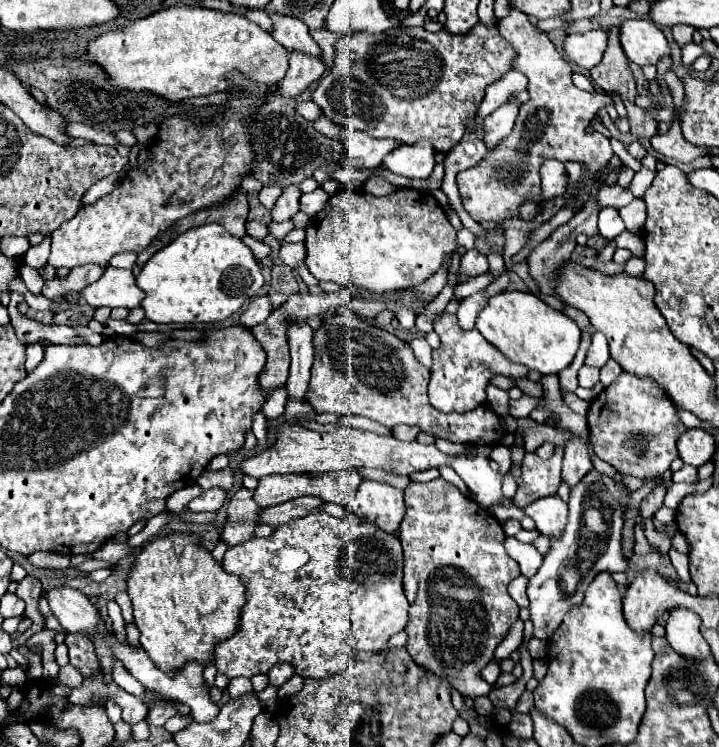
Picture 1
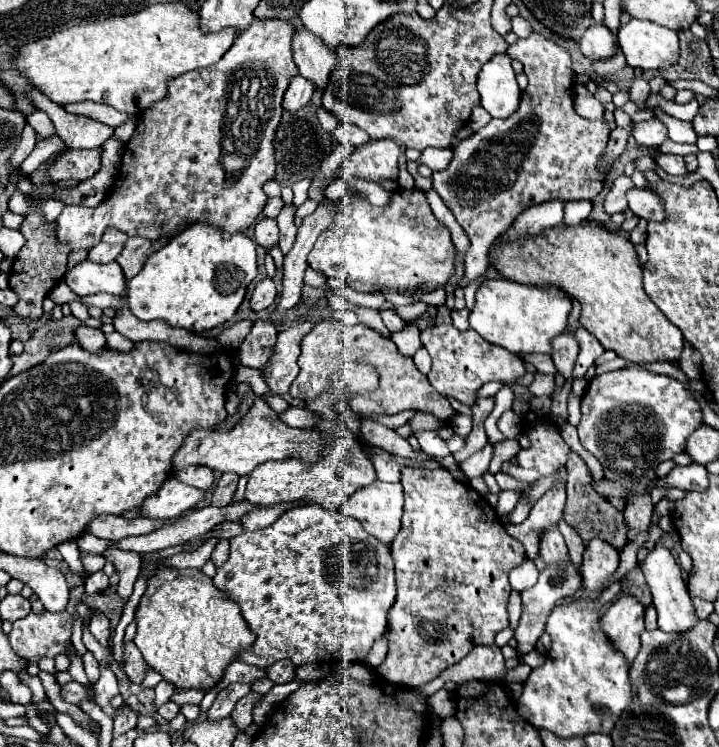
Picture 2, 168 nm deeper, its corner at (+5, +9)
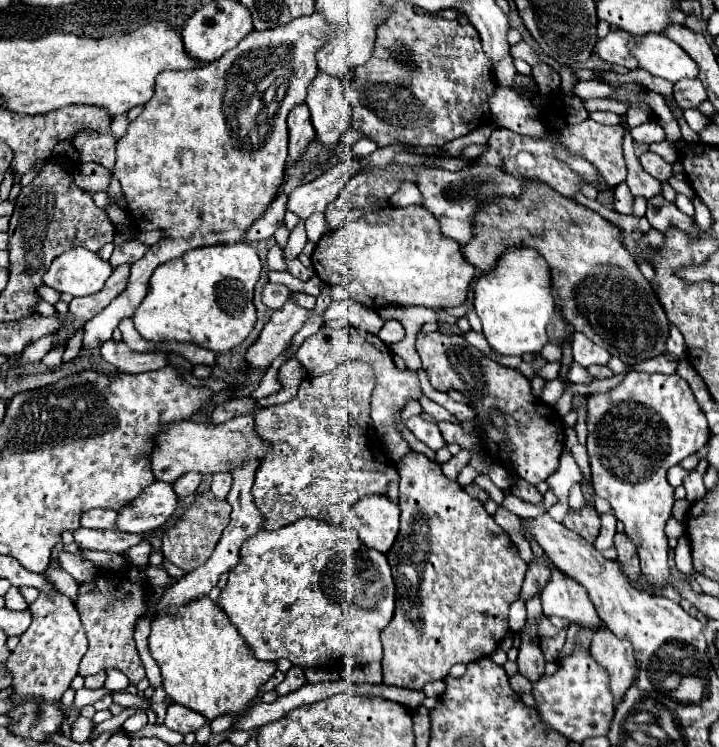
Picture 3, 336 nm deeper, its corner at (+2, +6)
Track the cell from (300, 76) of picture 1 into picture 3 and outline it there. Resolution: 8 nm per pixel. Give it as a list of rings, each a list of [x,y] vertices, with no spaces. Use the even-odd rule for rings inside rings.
[[[297,104],[287,118],[289,124],[289,158],[287,164],[293,164],[293,160],[297,160],[297,156],[301,156],[305,144],[309,144],[309,140],[313,140],[315,136],[315,128],[311,124],[311,114],[307,104]]]

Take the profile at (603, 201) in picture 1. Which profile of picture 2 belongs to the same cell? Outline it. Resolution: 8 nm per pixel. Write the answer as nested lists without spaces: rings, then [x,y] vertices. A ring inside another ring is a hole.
[[[630,189],[628,203],[632,213],[636,213],[646,221],[666,219],[666,209],[662,209],[662,201],[658,201],[658,195],[652,189]]]

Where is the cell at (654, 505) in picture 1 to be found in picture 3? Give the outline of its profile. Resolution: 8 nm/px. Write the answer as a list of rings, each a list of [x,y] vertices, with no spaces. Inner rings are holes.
[[[617,532],[617,534],[615,534],[615,548],[617,548],[617,552],[619,552],[617,562],[619,562],[621,568],[627,572],[629,580],[639,580],[641,570],[639,570],[637,544],[635,544],[625,532]]]

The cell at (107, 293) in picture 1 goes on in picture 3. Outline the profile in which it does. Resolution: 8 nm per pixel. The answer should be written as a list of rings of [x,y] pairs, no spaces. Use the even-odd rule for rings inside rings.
[[[73,248],[53,260],[45,274],[45,284],[71,296],[89,296],[103,288],[111,272],[111,264],[95,252]]]

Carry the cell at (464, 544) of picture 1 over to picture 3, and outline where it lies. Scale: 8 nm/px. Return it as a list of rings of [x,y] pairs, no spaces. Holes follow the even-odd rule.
[[[409,452],[409,456],[405,456],[405,460],[401,460],[401,464],[397,464],[399,476],[401,476],[401,486],[399,486],[399,508],[401,508],[401,530],[399,536],[393,544],[393,548],[389,550],[389,564],[393,570],[393,578],[395,578],[395,586],[397,586],[397,598],[395,598],[395,614],[389,622],[389,626],[381,632],[381,644],[383,644],[383,684],[389,686],[401,686],[401,688],[413,688],[413,690],[423,690],[423,686],[427,682],[433,680],[443,680],[449,674],[449,668],[455,664],[469,664],[475,662],[479,658],[489,656],[499,642],[503,640],[509,624],[507,624],[507,614],[509,614],[509,604],[511,600],[515,600],[521,592],[521,584],[525,578],[525,560],[519,556],[517,548],[513,546],[511,538],[495,524],[493,516],[489,516],[483,508],[483,504],[475,498],[471,498],[455,480],[449,480],[441,466],[437,462],[431,462],[427,456],[417,454],[417,452]]]

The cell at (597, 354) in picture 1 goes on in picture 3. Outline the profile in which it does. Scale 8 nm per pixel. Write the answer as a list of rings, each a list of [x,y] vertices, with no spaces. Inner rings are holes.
[[[581,332],[573,334],[571,346],[573,346],[573,358],[575,358],[575,362],[579,362],[583,368],[589,368],[591,364],[607,364],[609,358],[611,358],[611,354],[605,348],[601,348],[595,342],[591,342]]]

